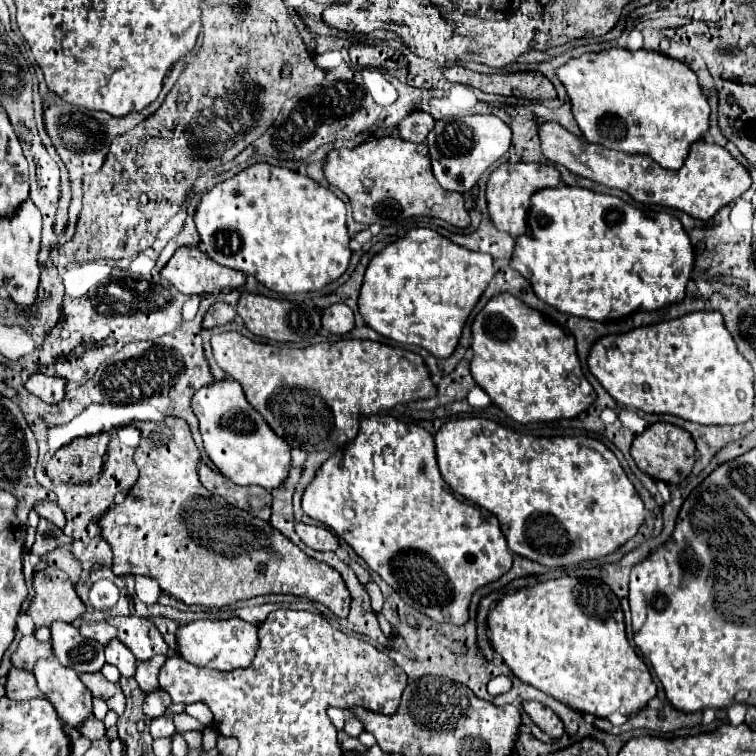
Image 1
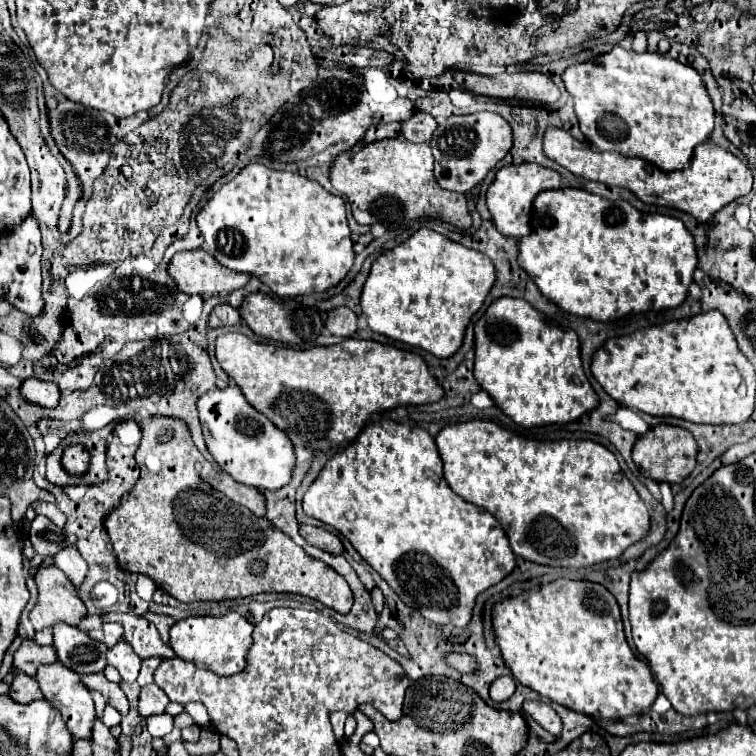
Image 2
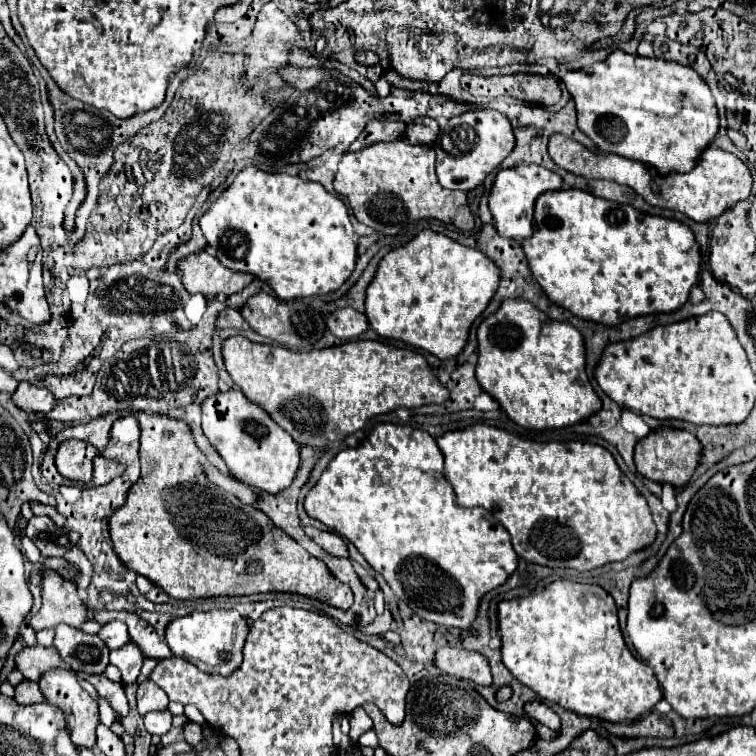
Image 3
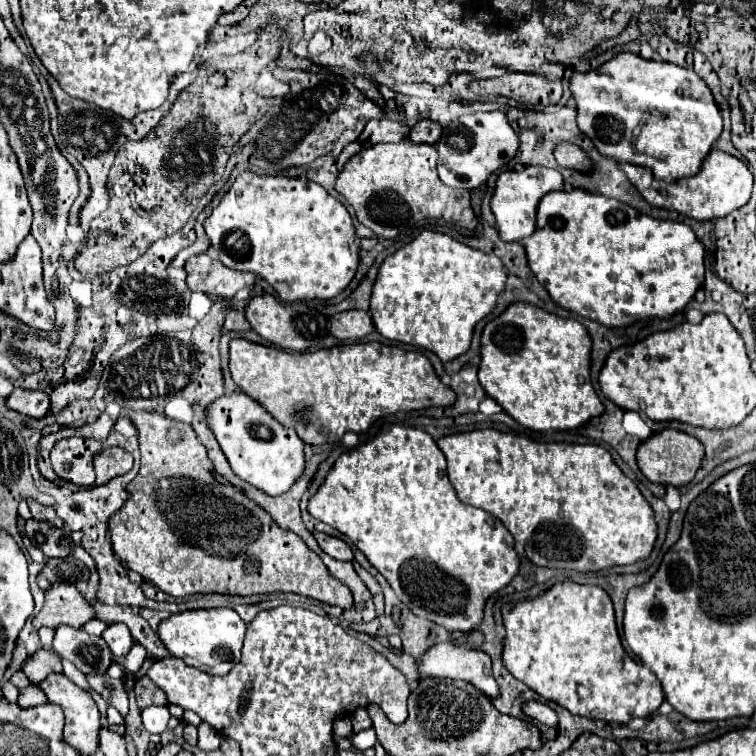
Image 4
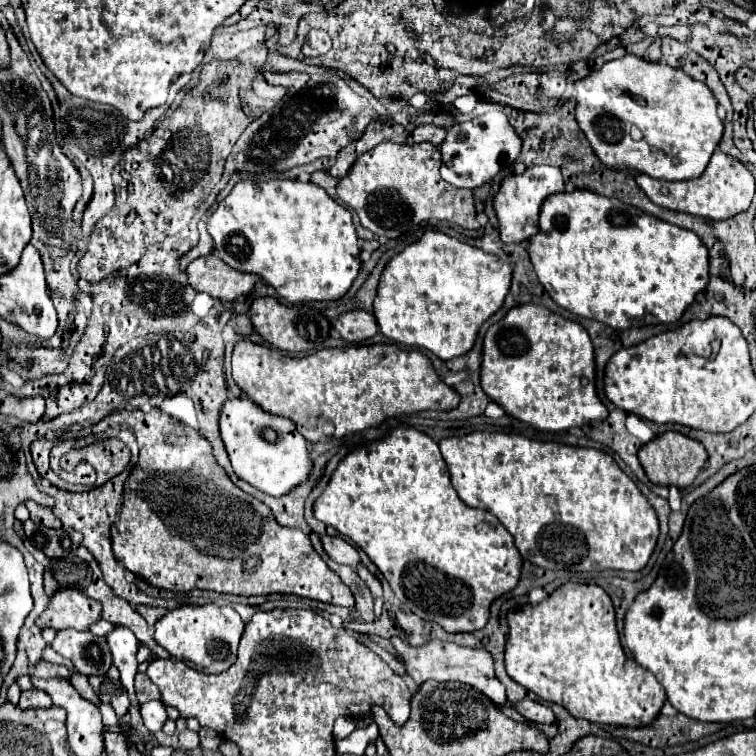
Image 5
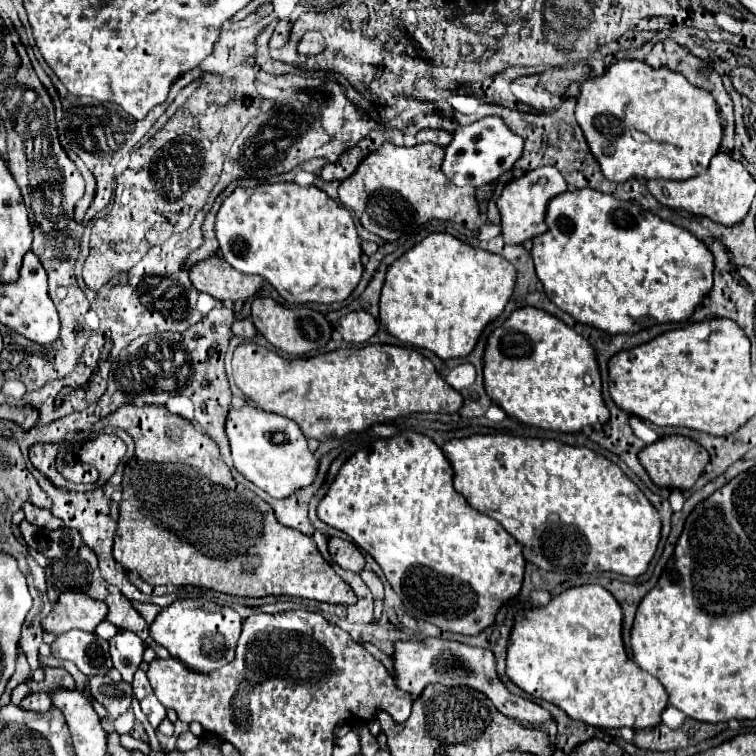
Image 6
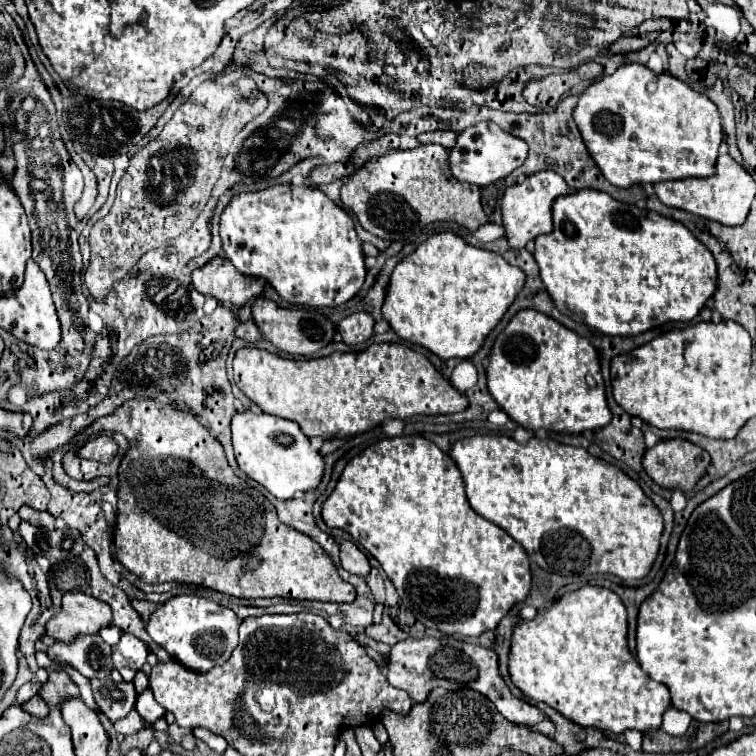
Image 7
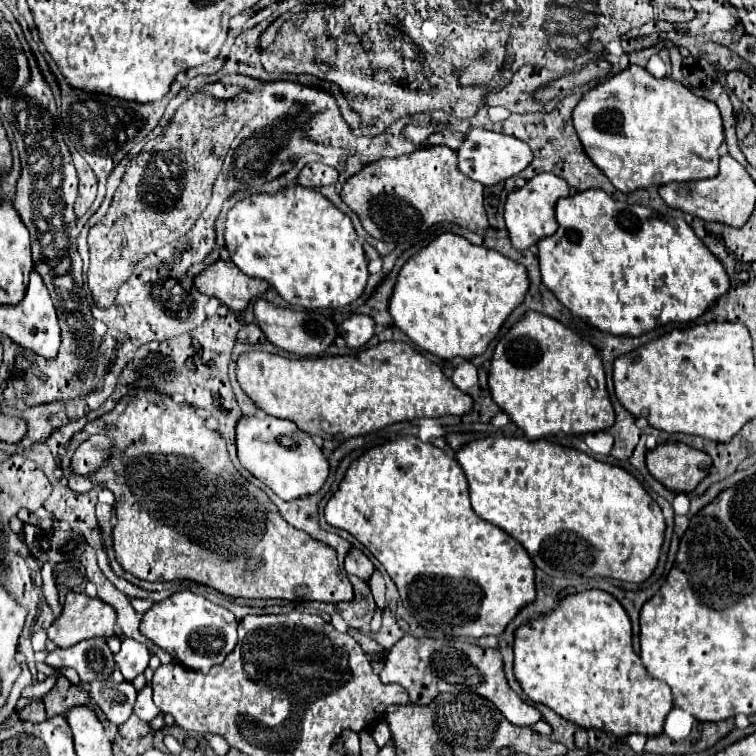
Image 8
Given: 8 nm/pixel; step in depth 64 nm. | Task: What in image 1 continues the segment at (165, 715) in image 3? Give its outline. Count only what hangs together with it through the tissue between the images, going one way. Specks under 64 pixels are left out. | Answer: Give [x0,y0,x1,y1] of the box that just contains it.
[150,716,174,738]

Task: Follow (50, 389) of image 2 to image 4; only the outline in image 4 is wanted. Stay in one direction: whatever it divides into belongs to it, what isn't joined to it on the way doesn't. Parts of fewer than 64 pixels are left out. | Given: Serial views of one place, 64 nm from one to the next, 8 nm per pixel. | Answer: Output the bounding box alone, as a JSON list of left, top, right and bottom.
[6,388,50,418]

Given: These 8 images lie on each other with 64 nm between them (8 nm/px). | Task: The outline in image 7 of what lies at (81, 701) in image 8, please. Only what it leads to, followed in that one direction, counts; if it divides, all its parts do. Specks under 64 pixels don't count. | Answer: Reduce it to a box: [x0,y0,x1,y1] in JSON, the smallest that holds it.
[40,672,80,708]

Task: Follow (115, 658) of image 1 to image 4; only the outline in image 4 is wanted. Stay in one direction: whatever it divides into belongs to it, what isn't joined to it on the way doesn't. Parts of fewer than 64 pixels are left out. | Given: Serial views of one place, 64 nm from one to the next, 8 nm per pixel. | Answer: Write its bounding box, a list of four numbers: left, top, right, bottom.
[114,642,146,674]

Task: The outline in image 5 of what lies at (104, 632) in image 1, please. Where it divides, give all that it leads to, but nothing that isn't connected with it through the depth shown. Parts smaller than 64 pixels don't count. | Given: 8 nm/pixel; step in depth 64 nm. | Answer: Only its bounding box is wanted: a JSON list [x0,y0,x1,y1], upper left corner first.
[108,626,140,707]

